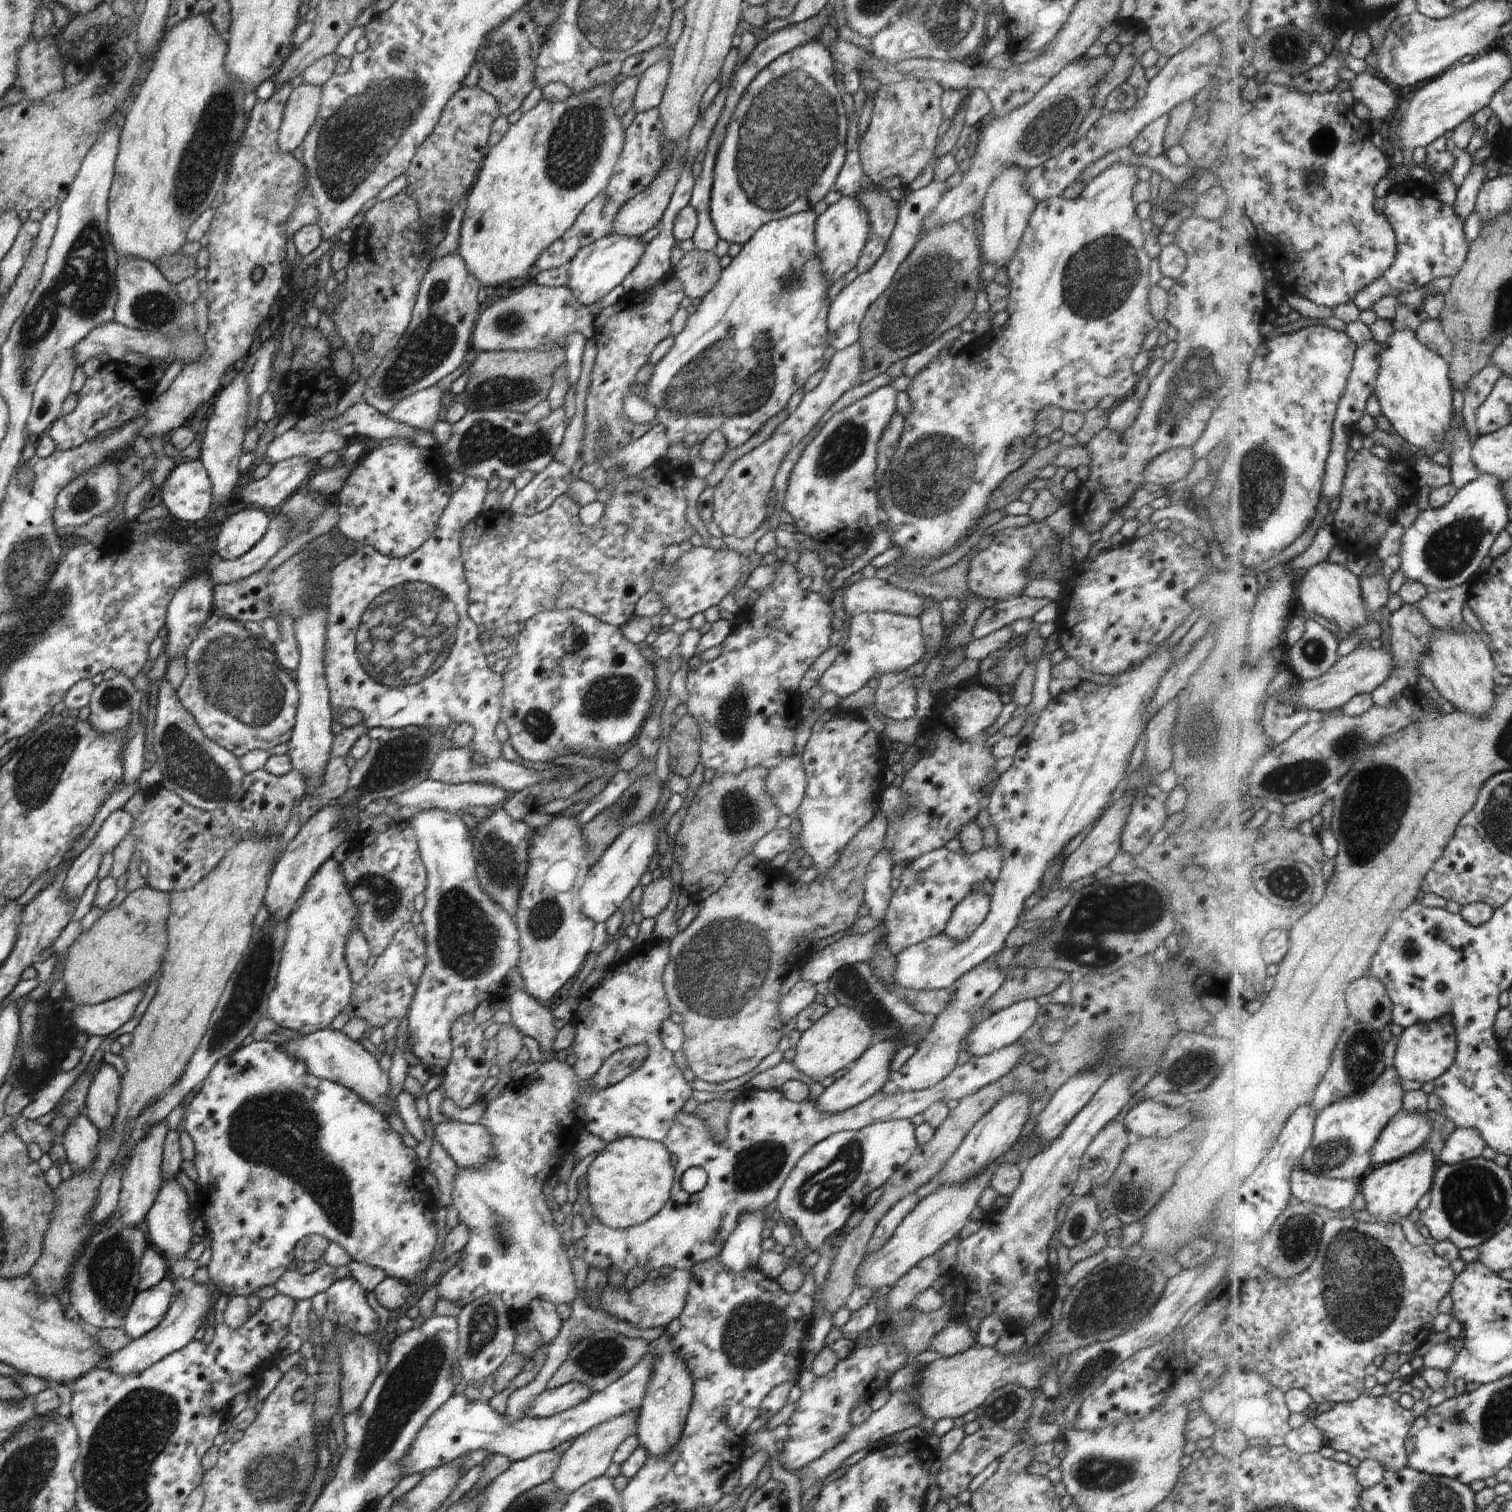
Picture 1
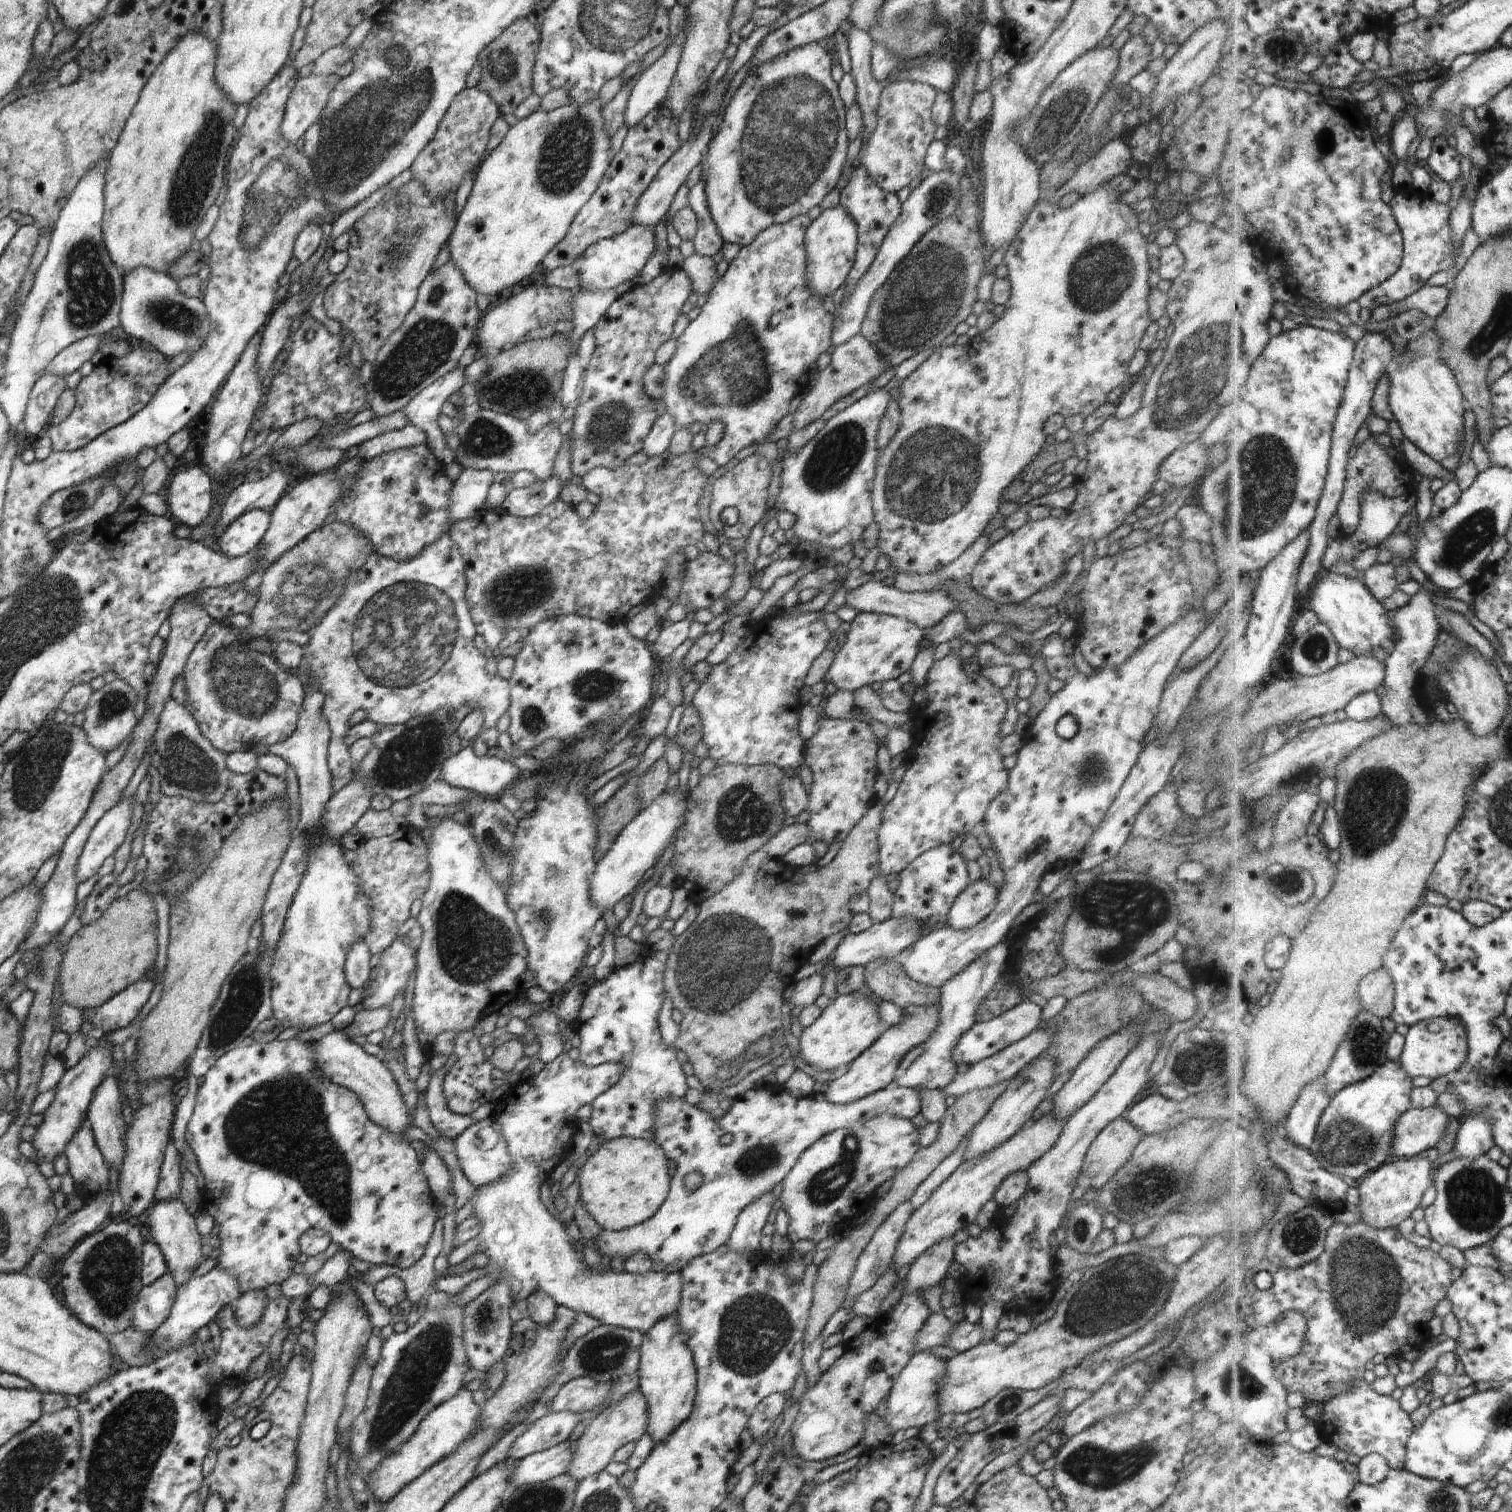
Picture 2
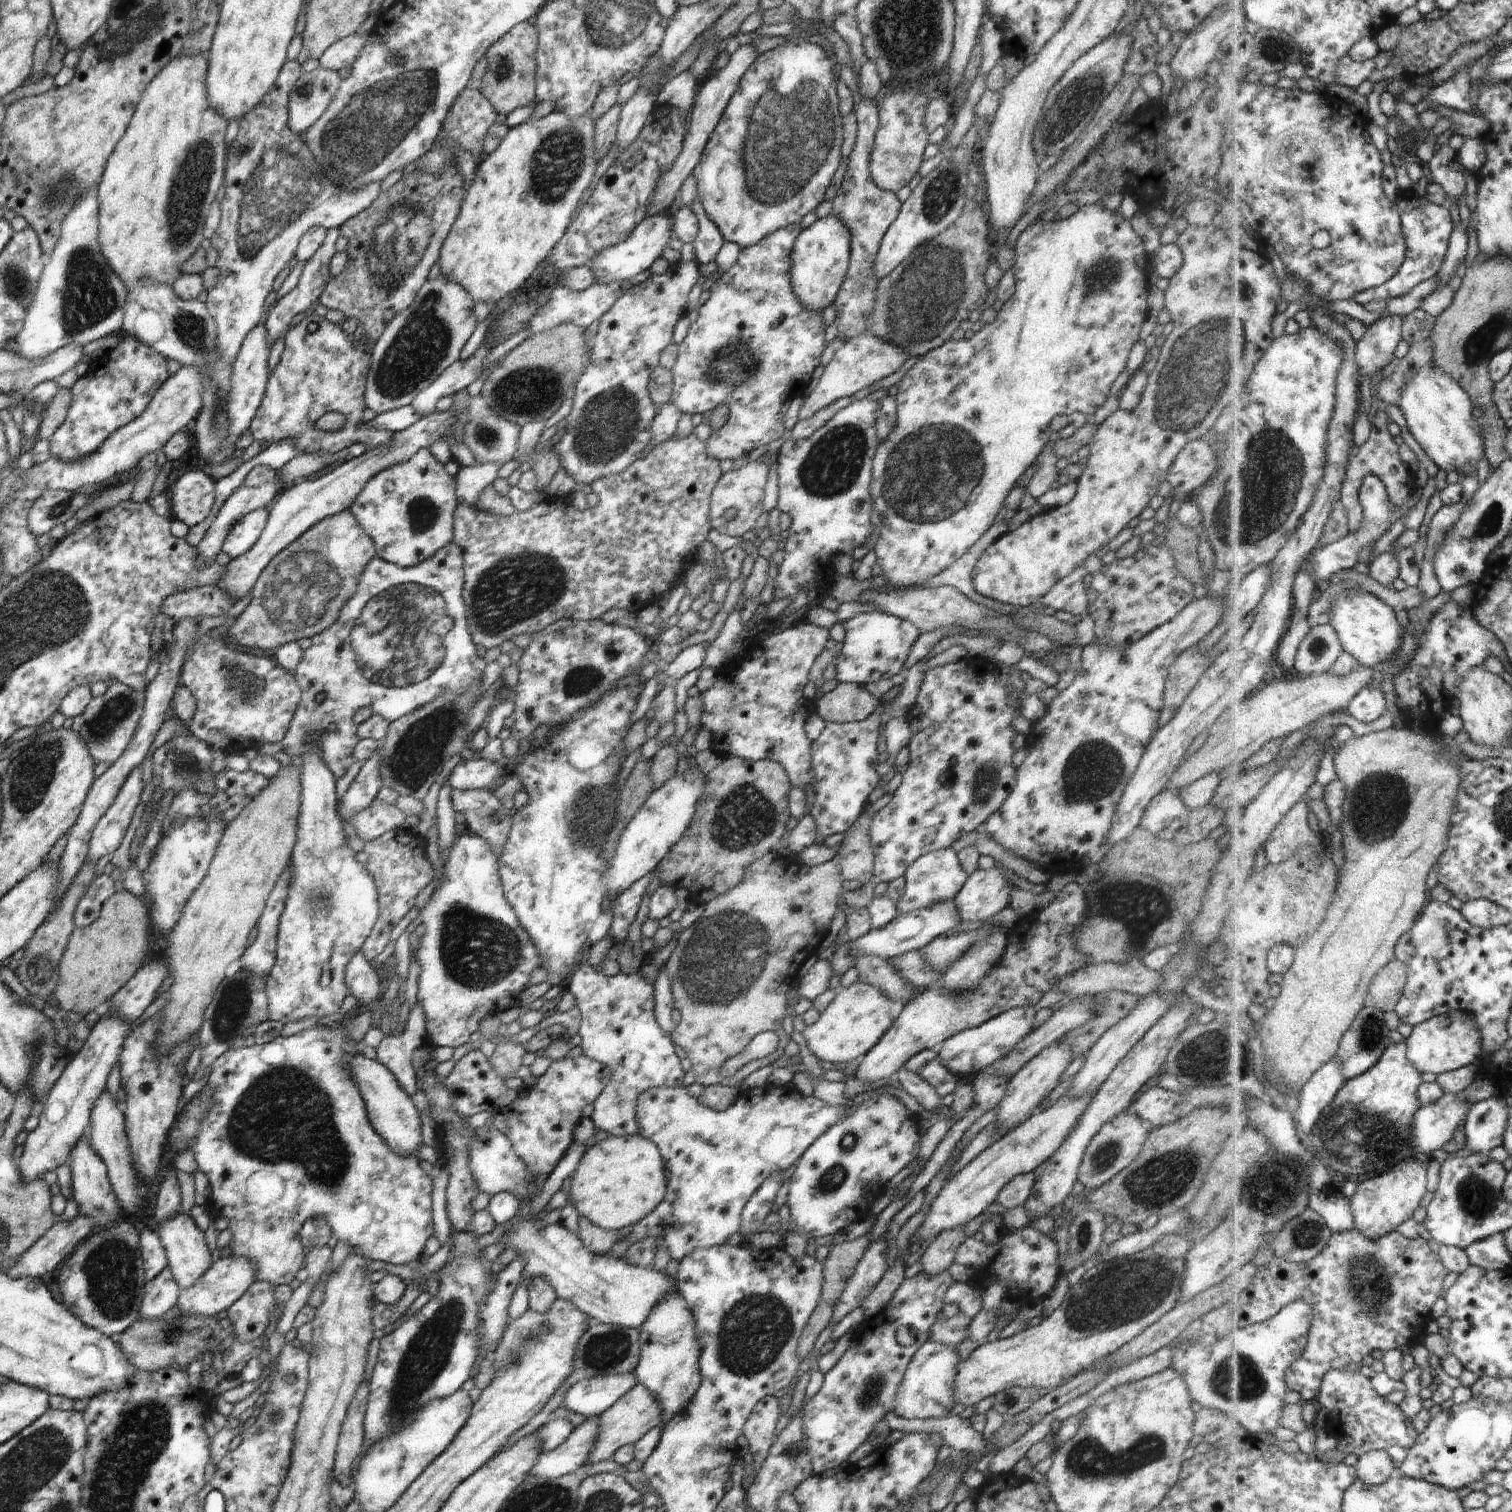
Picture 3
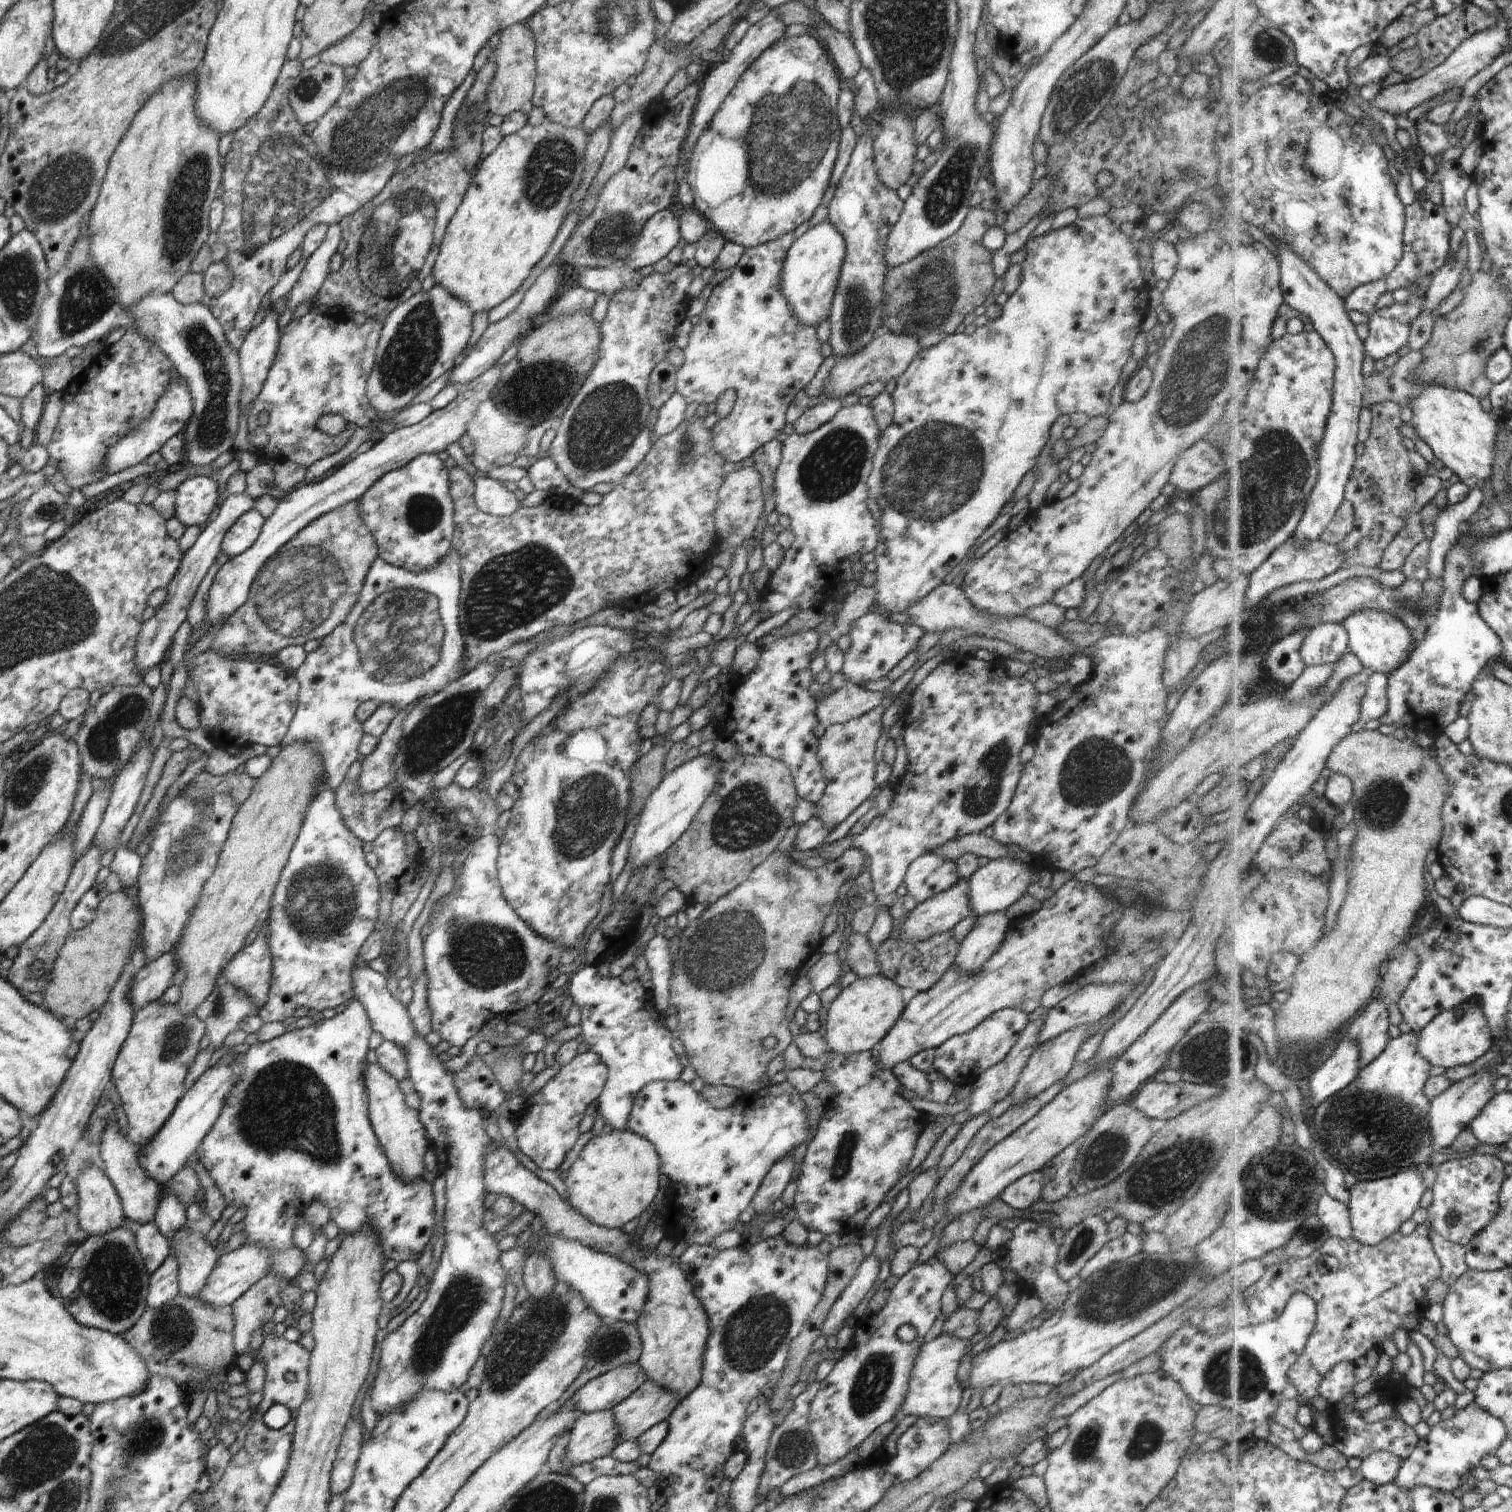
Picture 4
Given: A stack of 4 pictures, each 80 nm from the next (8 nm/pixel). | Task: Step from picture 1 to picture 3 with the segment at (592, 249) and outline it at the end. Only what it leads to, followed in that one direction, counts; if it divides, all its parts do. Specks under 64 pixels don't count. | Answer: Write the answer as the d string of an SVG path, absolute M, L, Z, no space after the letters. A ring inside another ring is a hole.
M666 213L648 215L623 243L602 249L586 266L597 276L599 284L607 285L614 281L625 284L632 276L648 270L654 260L662 256L662 251L668 247L668 242L673 237L671 224L672 219Z

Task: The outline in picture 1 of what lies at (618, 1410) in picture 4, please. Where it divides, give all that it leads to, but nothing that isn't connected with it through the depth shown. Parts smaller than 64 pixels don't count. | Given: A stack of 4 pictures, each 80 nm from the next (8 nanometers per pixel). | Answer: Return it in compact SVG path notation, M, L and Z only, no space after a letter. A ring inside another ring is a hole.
M639 1412L621 1414L594 1425L586 1432L576 1437L572 1445L563 1454L562 1460L550 1481L564 1493L567 1498L571 1492L580 1488L584 1483L604 1475L606 1469L613 1462L612 1457L616 1449L628 1438L635 1434L639 1419Z

